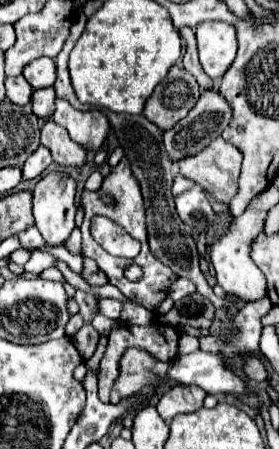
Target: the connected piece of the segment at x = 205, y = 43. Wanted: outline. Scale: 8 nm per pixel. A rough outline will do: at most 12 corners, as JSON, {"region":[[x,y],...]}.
{"region":[[202,22],[196,40],[204,72],[218,80],[236,58],[228,22]]}

